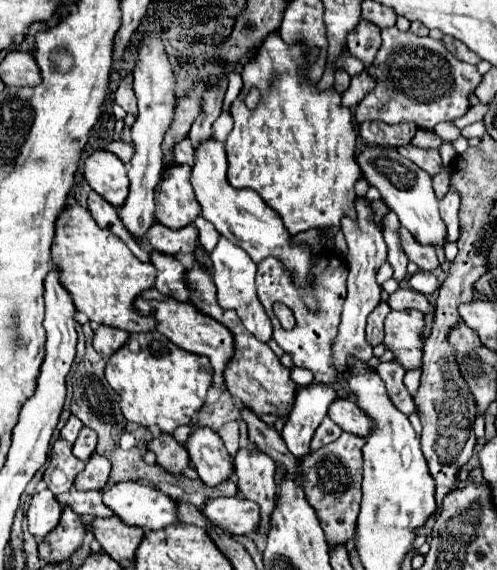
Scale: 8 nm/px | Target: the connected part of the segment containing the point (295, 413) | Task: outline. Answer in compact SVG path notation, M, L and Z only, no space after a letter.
M311 383L297 391L293 409L281 431L283 443L295 457L305 457L307 453L311 453L309 441L335 399L335 387L325 383Z

